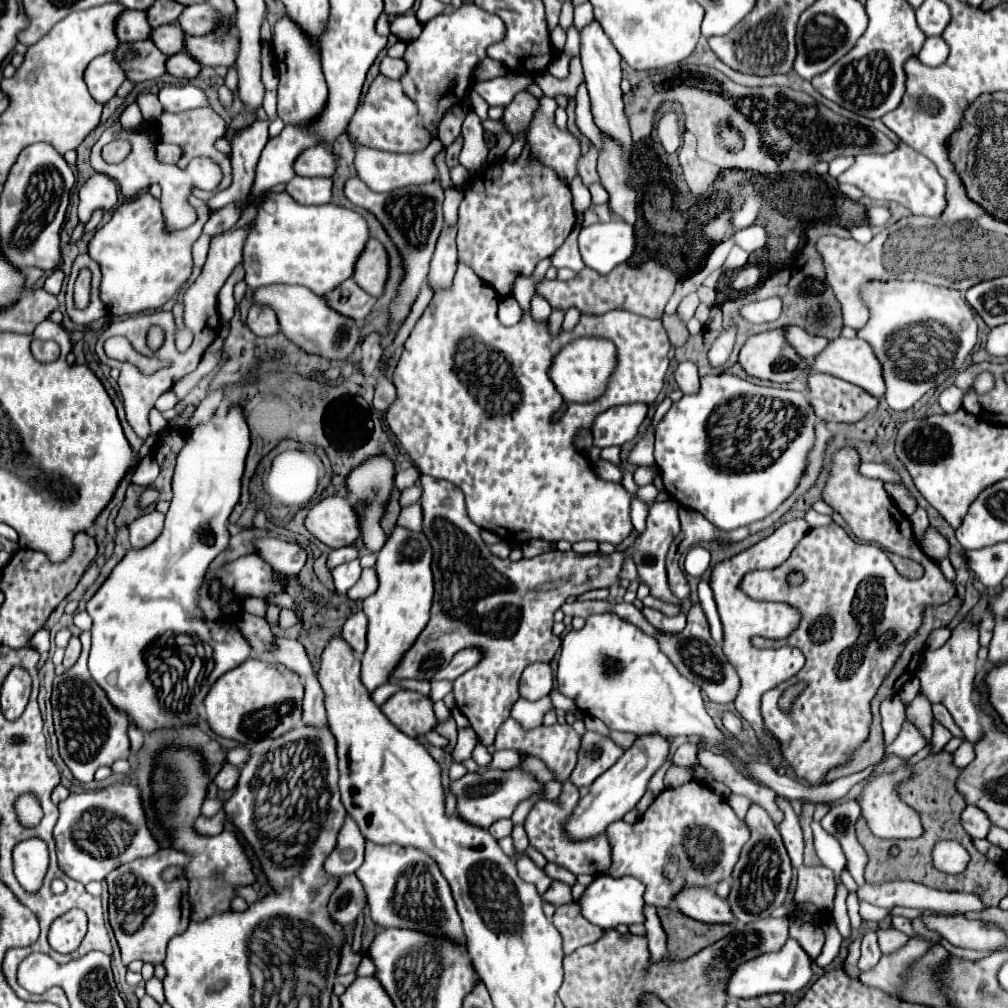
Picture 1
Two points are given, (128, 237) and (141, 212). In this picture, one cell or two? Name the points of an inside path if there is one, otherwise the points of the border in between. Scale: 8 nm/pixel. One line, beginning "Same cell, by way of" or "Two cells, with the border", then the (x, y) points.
Same cell, by way of (132, 224)

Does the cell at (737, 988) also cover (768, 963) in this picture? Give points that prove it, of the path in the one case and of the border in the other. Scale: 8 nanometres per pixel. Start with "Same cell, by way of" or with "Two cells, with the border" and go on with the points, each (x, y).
Same cell, by way of (754, 980)

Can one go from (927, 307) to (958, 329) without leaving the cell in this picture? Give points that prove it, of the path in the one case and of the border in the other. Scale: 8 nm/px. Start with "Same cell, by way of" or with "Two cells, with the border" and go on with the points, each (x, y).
Same cell, by way of (944, 314)

